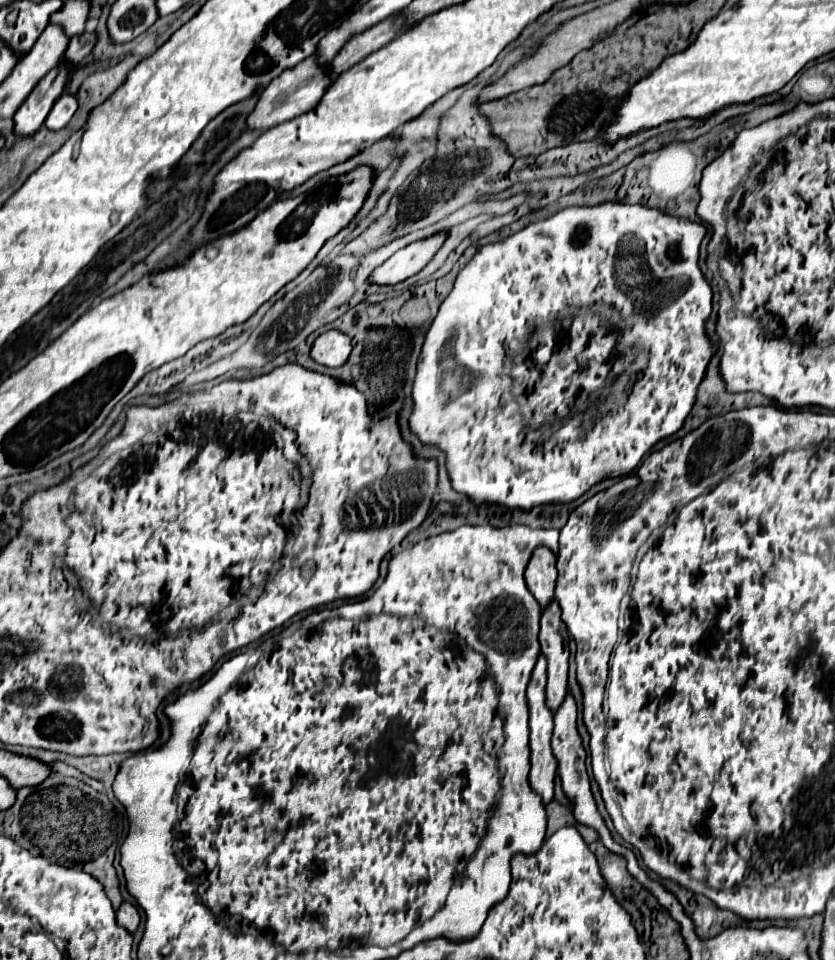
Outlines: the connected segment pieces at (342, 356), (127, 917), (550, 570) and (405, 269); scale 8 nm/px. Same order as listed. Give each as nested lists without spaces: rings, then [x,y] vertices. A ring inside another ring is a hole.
[[[340,331],[322,333],[310,351],[310,357],[324,367],[340,367],[352,353],[352,339]]]
[[[122,903],[116,911],[116,921],[120,927],[124,927],[128,933],[134,933],[140,923],[140,915],[132,903]]]
[[[536,547],[526,569],[526,585],[534,599],[546,609],[554,601],[556,585],[556,555],[548,547]]]
[[[438,233],[438,235],[420,239],[408,247],[400,249],[384,265],[376,267],[370,273],[370,281],[374,285],[396,285],[396,283],[412,277],[434,257],[434,253],[440,249],[444,239],[446,239],[444,233]]]

